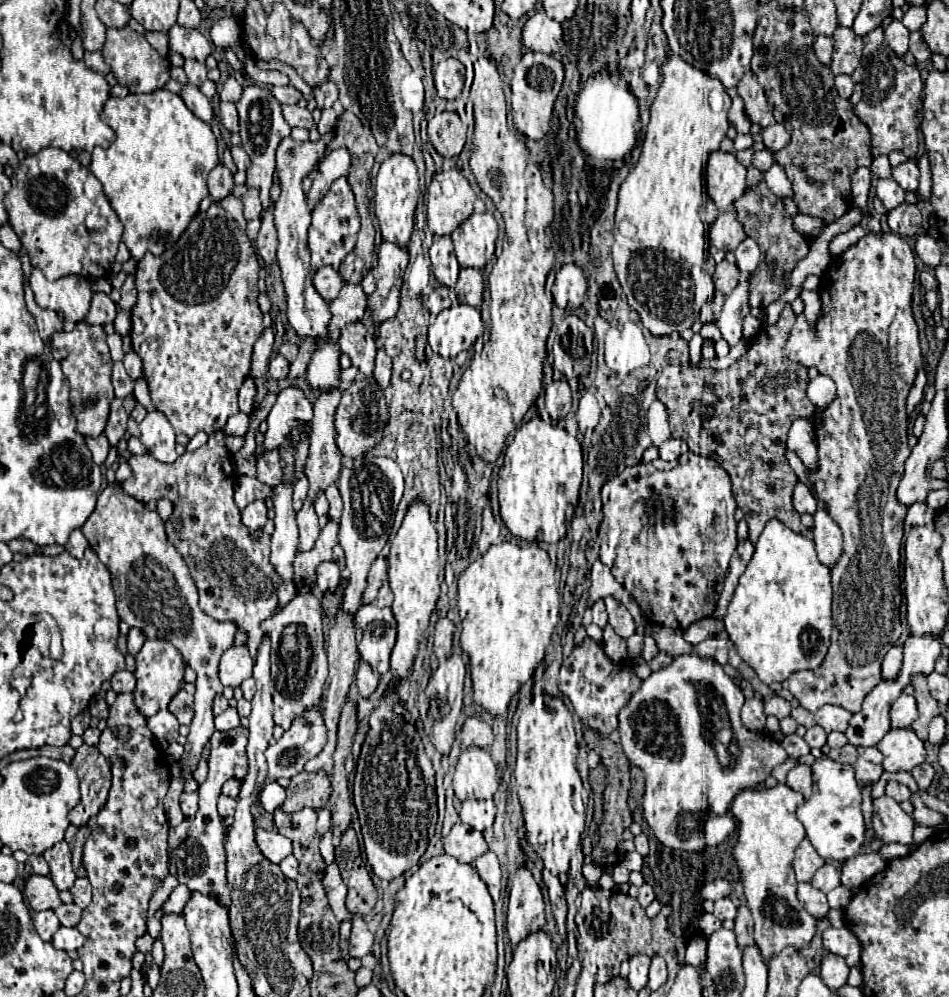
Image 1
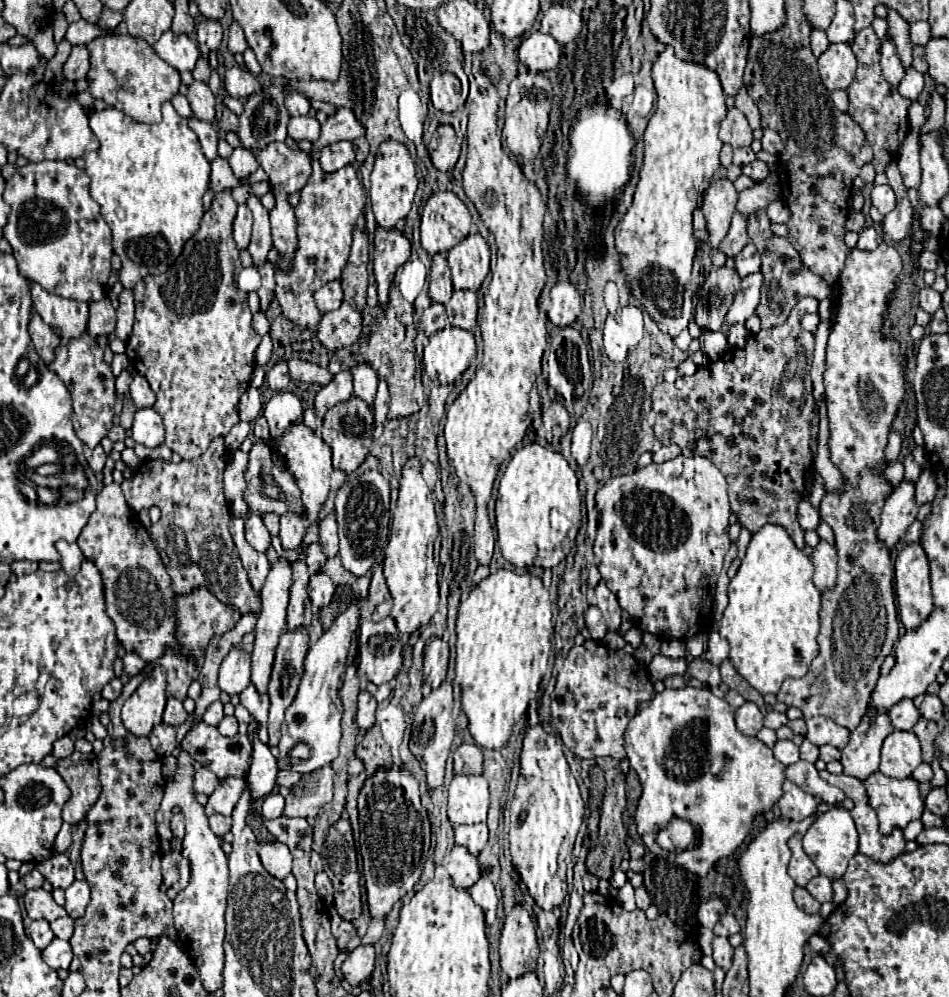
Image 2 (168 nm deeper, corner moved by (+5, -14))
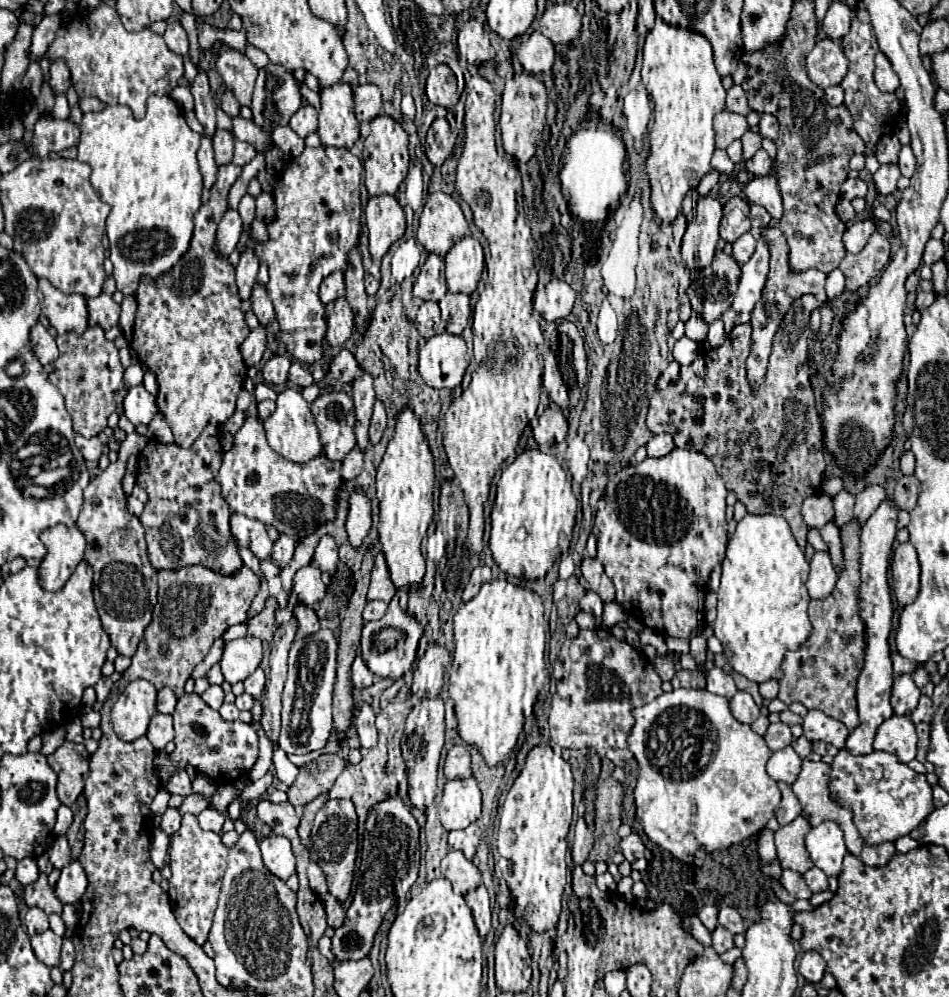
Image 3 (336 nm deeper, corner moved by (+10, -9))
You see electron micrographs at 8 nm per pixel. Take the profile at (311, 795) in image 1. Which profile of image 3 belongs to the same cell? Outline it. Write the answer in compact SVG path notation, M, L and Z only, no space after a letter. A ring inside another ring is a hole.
M336 753L320 755L318 759L302 765L296 783L288 789L288 801L300 809L318 795L328 793L344 767L346 759Z

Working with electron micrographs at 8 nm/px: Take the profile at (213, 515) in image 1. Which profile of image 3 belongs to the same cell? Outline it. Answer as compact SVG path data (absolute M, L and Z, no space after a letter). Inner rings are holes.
M206 425L202 435L192 443L192 447L184 449L176 443L160 443L148 441L148 445L138 455L138 483L146 489L148 501L140 515L140 521L146 529L148 557L156 569L180 569L186 565L204 565L208 569L220 571L224 575L232 575L242 567L242 559L238 555L234 537L230 533L230 509L226 501L220 497L220 487L214 481L214 473L222 465L222 445L220 445L220 429L216 425Z

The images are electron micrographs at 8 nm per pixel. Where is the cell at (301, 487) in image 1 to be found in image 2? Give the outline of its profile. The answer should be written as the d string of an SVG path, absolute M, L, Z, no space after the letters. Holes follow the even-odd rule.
M285 512L281 516L281 544L283 550L297 550L303 536L305 536L305 526L303 526L303 516L295 512Z

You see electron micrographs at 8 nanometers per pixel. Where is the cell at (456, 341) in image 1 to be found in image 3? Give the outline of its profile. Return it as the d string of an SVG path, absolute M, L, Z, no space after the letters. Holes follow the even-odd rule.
M434 335L420 349L418 371L426 385L434 389L454 389L460 385L470 359L466 343L458 335Z

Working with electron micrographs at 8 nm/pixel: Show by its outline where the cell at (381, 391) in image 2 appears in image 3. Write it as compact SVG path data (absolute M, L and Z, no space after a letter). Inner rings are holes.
M380 401L374 403L374 415L372 415L372 423L370 423L370 443L376 445L380 443L380 437L386 429L386 411L384 405Z

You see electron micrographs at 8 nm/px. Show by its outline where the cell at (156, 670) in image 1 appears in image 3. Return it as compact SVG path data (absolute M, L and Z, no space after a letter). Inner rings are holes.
M132 681L112 707L114 733L122 741L134 741L146 735L148 721L156 711L156 689L150 681Z

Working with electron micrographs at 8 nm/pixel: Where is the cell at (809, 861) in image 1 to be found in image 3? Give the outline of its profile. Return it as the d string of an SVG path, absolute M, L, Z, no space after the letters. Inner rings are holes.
M798 817L774 833L778 861L784 869L806 873L810 867L814 867L804 845L804 837L808 831L810 831L810 823L804 817Z

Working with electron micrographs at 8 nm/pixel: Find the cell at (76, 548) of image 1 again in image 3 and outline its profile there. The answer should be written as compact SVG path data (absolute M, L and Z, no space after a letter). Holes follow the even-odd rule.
M60 523L42 531L40 539L48 551L38 567L40 585L46 591L60 591L78 563L84 559L86 537L82 531L78 531L76 525L66 527Z

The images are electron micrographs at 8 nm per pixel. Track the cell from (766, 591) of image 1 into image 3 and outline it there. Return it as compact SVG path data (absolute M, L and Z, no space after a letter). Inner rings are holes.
M748 513L744 519L738 521L736 531L732 533L732 537L730 537L730 541L726 545L726 557L722 561L722 575L720 575L720 587L718 587L718 617L714 621L714 633L720 639L720 643L724 645L724 655L726 655L726 659L732 665L734 671L738 671L740 675L744 675L744 677L748 677L750 681L756 681L756 683L782 677L780 665L782 665L784 653L786 651L796 651L810 635L810 621L808 621L808 613L806 613L808 603L810 603L810 595L806 591L806 579L808 579L808 561L806 561L802 549L796 545L796 539L790 533L790 527L788 527L784 517L776 517L776 515L750 515Z

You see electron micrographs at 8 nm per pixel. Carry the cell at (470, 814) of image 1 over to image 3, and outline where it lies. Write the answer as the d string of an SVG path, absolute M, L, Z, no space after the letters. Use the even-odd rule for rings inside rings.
M472 823L460 831L450 831L450 837L448 837L450 847L456 851L462 851L466 855L466 859L474 857L478 841L480 841L480 829L476 823Z

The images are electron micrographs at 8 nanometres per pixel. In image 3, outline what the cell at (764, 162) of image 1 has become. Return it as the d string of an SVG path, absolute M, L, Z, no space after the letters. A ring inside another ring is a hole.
M764 149L756 151L756 155L746 161L746 171L750 175L754 175L754 177L770 175L772 173L772 159L770 159L770 155Z

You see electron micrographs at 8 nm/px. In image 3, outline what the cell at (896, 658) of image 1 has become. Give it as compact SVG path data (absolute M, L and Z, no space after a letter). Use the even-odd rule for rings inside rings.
M892 653L892 659L894 659L894 673L896 675L904 675L904 673L912 673L914 671L914 663L904 659L902 655L898 653Z

